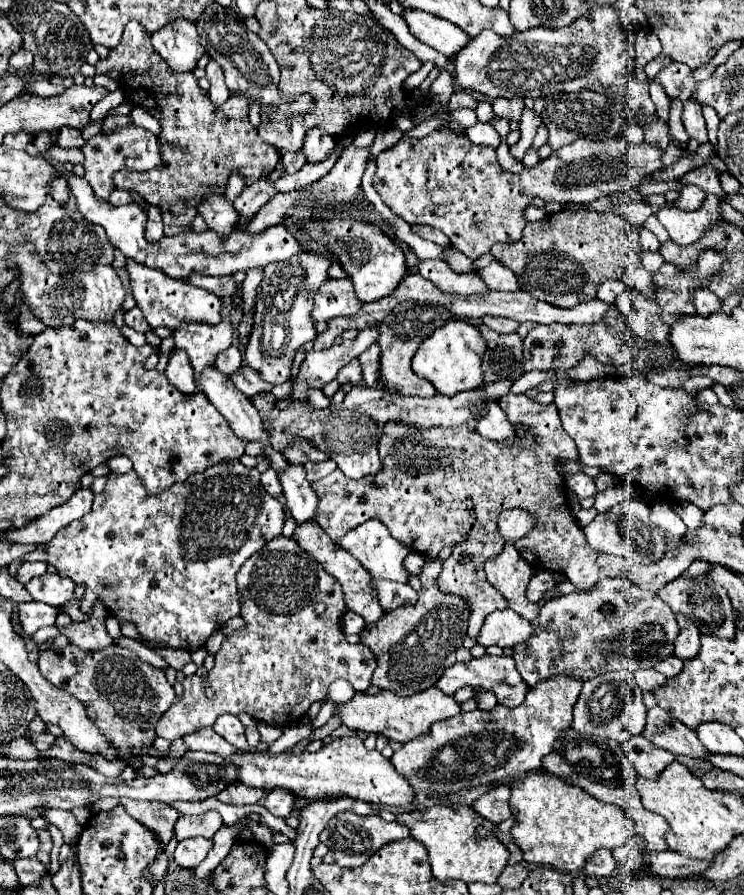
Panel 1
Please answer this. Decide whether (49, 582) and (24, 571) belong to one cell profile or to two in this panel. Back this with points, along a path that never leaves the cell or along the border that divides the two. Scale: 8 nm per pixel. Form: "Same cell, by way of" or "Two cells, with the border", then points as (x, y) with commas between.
Two cells, with the border (24, 584), (28, 583), (28, 581), (31, 581), (34, 577), (39, 577), (40, 575), (44, 575), (44, 573), (47, 573)

